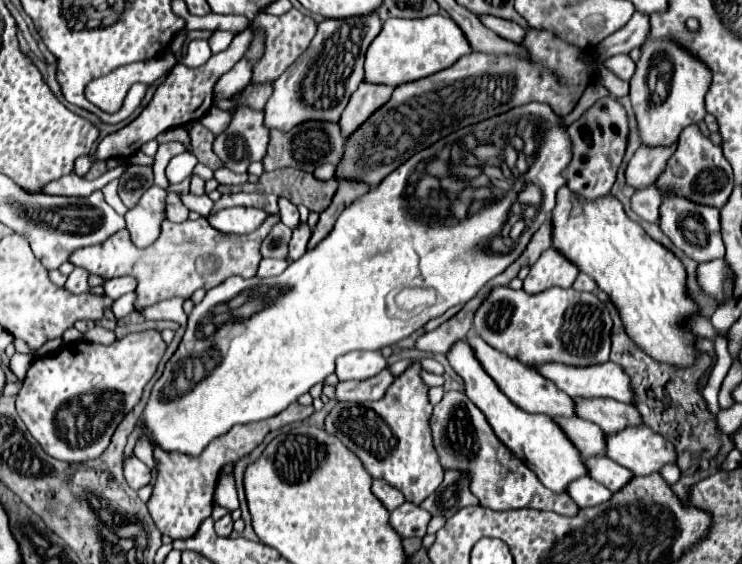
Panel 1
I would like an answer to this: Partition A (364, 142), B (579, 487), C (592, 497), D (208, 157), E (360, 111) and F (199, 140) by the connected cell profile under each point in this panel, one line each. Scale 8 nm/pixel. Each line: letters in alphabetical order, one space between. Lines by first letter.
A
B C
D F
E

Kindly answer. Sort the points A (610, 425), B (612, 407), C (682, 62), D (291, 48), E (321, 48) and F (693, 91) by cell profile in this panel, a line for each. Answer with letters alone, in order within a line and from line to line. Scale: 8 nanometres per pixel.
A B
C F
D
E

